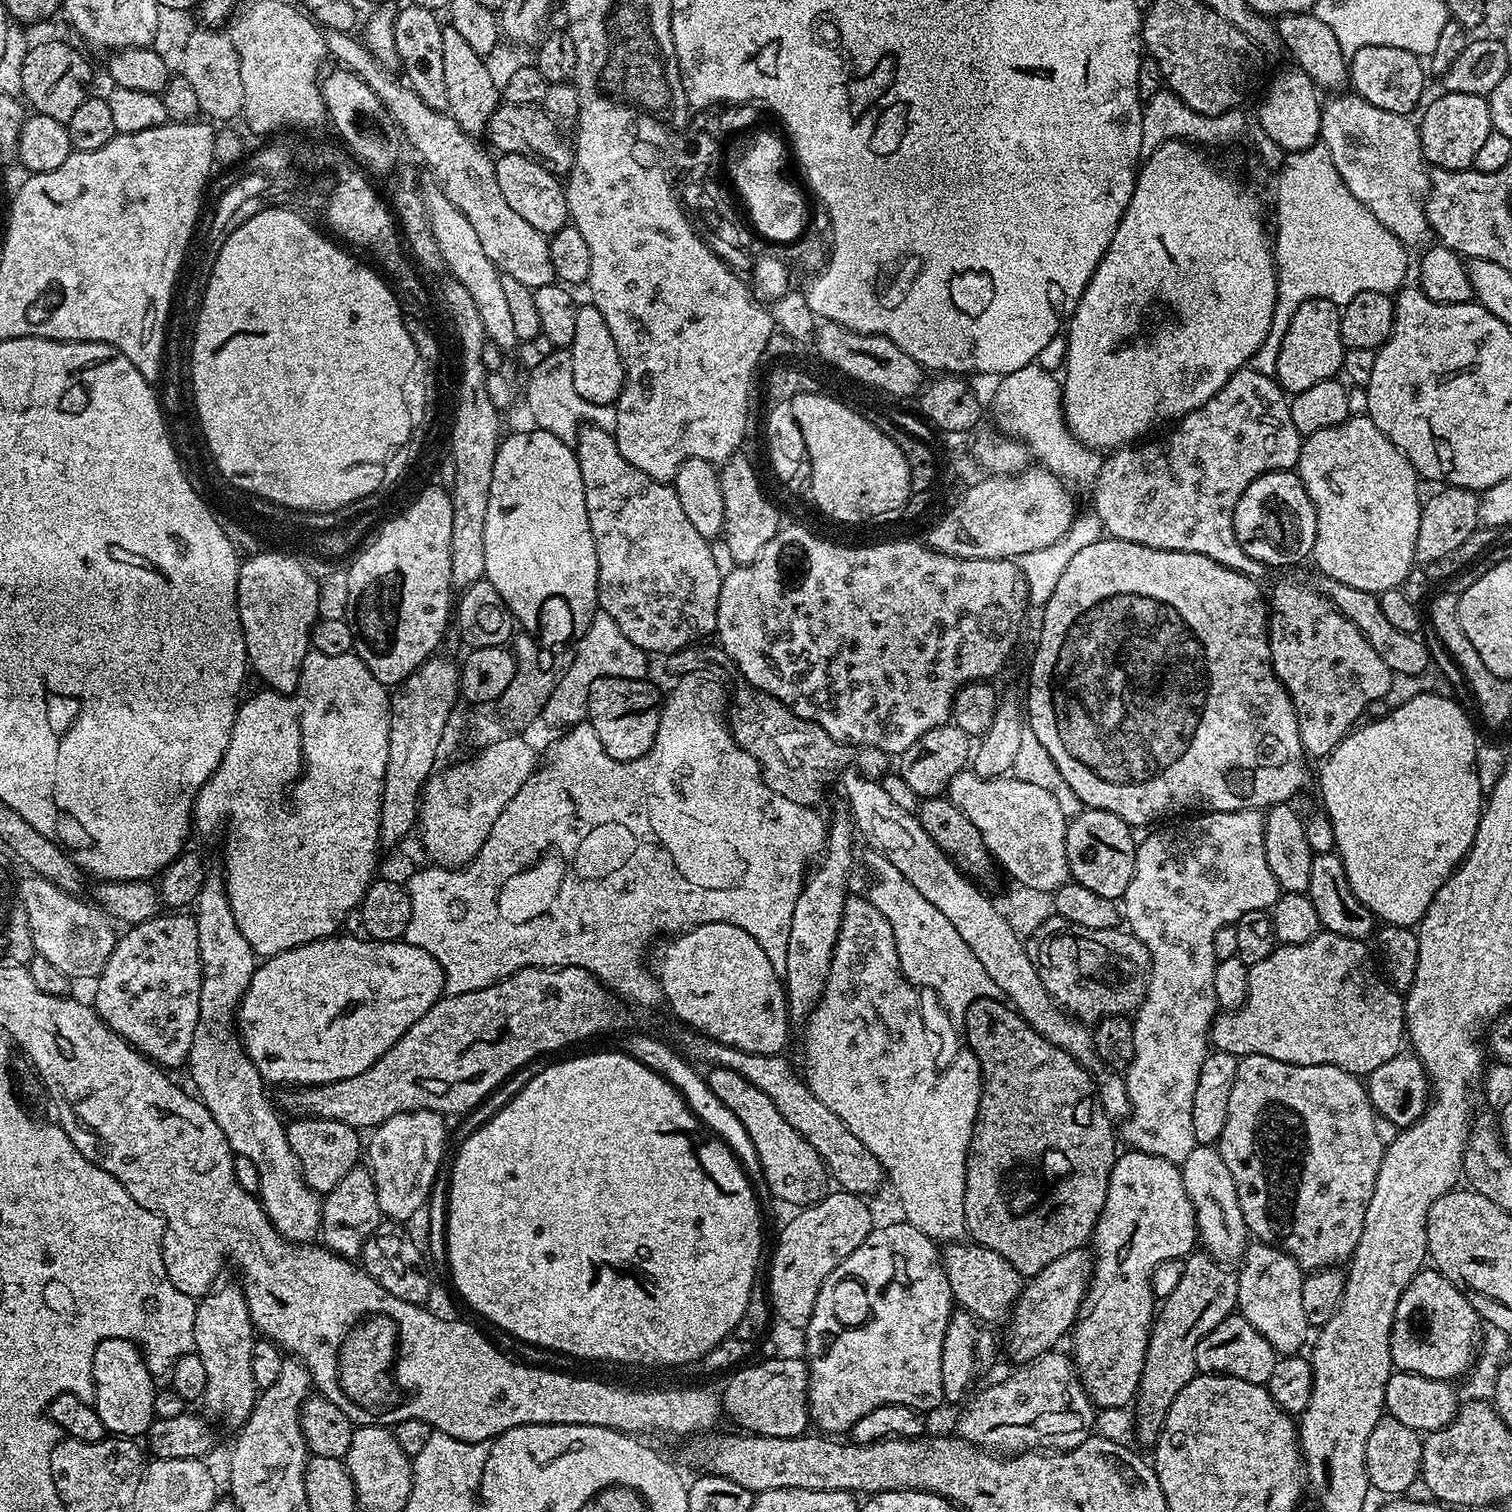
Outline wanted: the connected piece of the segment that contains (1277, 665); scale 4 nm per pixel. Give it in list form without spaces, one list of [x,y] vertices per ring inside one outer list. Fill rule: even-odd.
[[[1280,584],[1270,592],[1268,645],[1272,669],[1294,702],[1298,734],[1309,757],[1327,758],[1357,727],[1356,719],[1390,690],[1394,673],[1378,658],[1378,650],[1315,587]]]

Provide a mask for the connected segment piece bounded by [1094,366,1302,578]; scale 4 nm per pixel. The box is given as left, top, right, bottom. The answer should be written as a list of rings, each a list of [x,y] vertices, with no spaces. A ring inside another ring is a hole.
[[[1245,366],[1239,368],[1234,375],[1228,377],[1228,381],[1222,386],[1222,390],[1218,390],[1218,394],[1214,394],[1214,398],[1210,398],[1200,408],[1181,416],[1173,428],[1176,429],[1169,436],[1162,437],[1161,440],[1149,439],[1147,442],[1136,442],[1131,446],[1121,446],[1111,454],[1103,457],[1103,464],[1094,477],[1094,483],[1096,483],[1096,508],[1094,508],[1094,515],[1100,520],[1103,531],[1109,537],[1125,540],[1126,542],[1134,542],[1135,544],[1145,544],[1151,548],[1161,548],[1171,552],[1185,552],[1186,554],[1202,554],[1230,570],[1240,572],[1244,576],[1260,578],[1260,575],[1266,572],[1265,565],[1258,563],[1254,558],[1250,558],[1250,554],[1246,554],[1242,550],[1240,543],[1236,541],[1234,510],[1238,506],[1238,498],[1246,490],[1246,486],[1250,486],[1250,482],[1254,482],[1259,476],[1265,476],[1268,472],[1292,470],[1299,465],[1302,437],[1300,431],[1294,426],[1292,405],[1289,397],[1273,377],[1263,376],[1255,368]]]

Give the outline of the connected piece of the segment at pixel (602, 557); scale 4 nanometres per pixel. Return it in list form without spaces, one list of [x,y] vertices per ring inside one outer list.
[[[584,424],[576,433],[574,451],[578,470],[582,470],[586,514],[596,543],[598,608],[614,618],[618,629],[636,649],[647,654],[671,654],[695,645],[695,640],[703,636],[711,637],[716,631],[722,571],[716,565],[713,545],[702,538],[702,534],[694,530],[690,518],[686,518],[676,489],[671,483],[642,474],[638,466],[630,466],[630,462],[622,458],[622,450],[618,450],[615,435],[596,424]]]

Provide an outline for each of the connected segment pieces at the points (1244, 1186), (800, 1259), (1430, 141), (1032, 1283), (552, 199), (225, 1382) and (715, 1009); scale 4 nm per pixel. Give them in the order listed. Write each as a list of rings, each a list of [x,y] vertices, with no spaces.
[[[1245,1056],[1236,1065],[1234,1074],[1234,1090],[1230,1090],[1230,1110],[1226,1118],[1226,1130],[1222,1130],[1218,1141],[1218,1149],[1230,1170],[1230,1175],[1237,1187],[1238,1205],[1242,1210],[1247,1231],[1259,1243],[1272,1244],[1290,1254],[1305,1270],[1323,1270],[1340,1266],[1351,1257],[1352,1251],[1362,1238],[1362,1226],[1366,1226],[1366,1210],[1370,1206],[1370,1198],[1374,1198],[1374,1186],[1378,1182],[1378,1170],[1382,1166],[1385,1137],[1380,1137],[1381,1125],[1372,1103],[1368,1100],[1368,1089],[1361,1077],[1351,1076],[1338,1066],[1298,1066],[1290,1062],[1278,1062],[1265,1056]]]
[[[835,1191],[797,1211],[800,1213],[783,1228],[772,1256],[767,1283],[769,1303],[777,1317],[803,1329],[813,1313],[822,1282],[862,1244],[874,1227],[868,1202],[863,1197]]]
[[[1444,92],[1437,100],[1428,104],[1424,113],[1419,113],[1418,127],[1420,130],[1420,145],[1424,151],[1424,159],[1433,169],[1445,168],[1447,172],[1462,172],[1472,168],[1474,157],[1478,150],[1486,142],[1486,138],[1494,131],[1491,122],[1490,106],[1487,99],[1474,94],[1454,94]]]
[[[1084,1248],[1070,1250],[1062,1258],[1050,1262],[1037,1276],[1021,1287],[1012,1306],[1008,1327],[1008,1352],[1023,1366],[1038,1359],[1044,1352],[1053,1351],[1060,1339],[1069,1335],[1076,1321],[1076,1312],[1084,1300],[1090,1279],[1090,1256]]]
[[[509,152],[497,155],[496,177],[498,186],[502,186],[502,198],[506,198],[515,212],[534,230],[545,234],[551,234],[562,230],[569,223],[568,198],[566,188],[558,181],[557,173],[549,172],[547,168],[538,160],[533,160],[530,156],[522,154],[510,154]]]
[[[228,1284],[225,1288],[217,1287],[197,1303],[194,1314],[194,1352],[202,1358],[206,1370],[206,1390],[202,1405],[216,1420],[221,1420],[228,1428],[239,1430],[244,1427],[252,1407],[256,1404],[258,1389],[254,1374],[250,1371],[250,1350],[254,1339],[254,1325],[248,1313],[248,1303],[244,1297],[243,1287]]]
[[[700,924],[673,935],[669,940],[672,941],[660,956],[658,979],[667,1007],[672,1007],[681,1025],[738,1050],[771,1056],[785,1051],[790,1025],[786,989],[781,976],[774,974],[774,966],[770,966],[766,950],[762,950],[746,930],[733,924]]]

